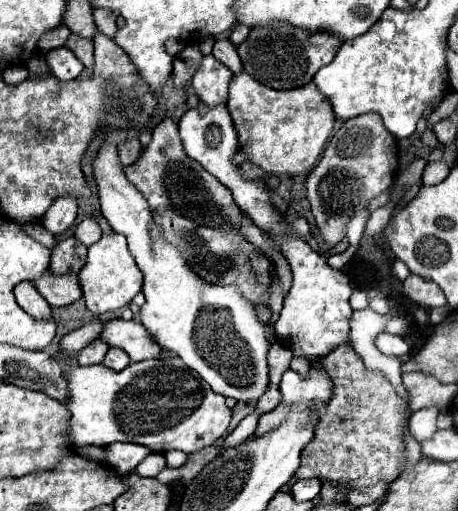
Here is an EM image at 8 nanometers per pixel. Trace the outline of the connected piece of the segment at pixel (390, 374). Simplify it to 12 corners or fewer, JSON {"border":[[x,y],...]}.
{"border":[[371,308],[351,316],[349,344],[369,370],[381,370],[397,396],[409,402],[399,358],[375,346],[385,318]]}

